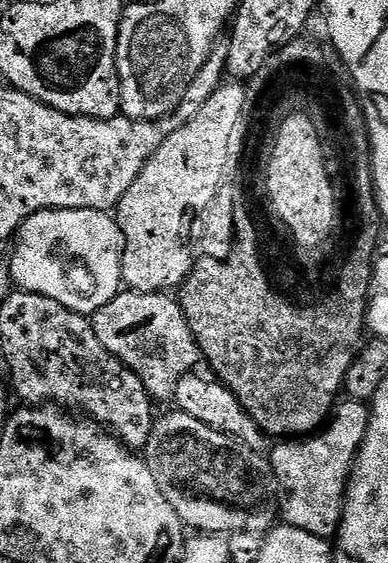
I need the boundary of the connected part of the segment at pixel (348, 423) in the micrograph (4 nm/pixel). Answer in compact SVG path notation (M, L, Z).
M347 398L336 403L333 415L322 430L302 438L284 439L276 443L279 445L275 449L270 449L271 469L275 471L279 483L279 511L282 523L305 530L325 541L330 541L338 533L339 524L343 520L343 504L347 501L347 483L351 481L351 471L355 468L355 460L359 456L370 425L370 407L362 400Z

